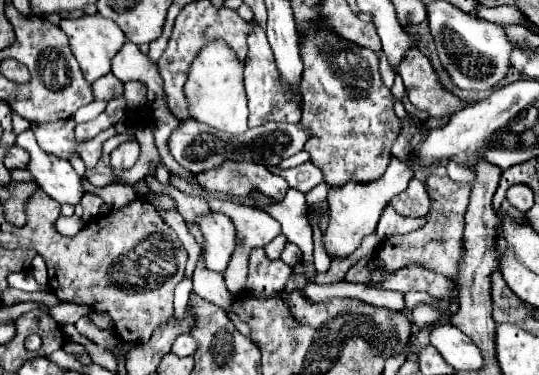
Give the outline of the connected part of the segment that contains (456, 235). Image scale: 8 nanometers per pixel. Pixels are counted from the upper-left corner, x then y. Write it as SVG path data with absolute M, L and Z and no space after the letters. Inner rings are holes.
M433 166L427 178L427 192L431 198L431 212L427 214L427 224L421 230L415 230L405 236L393 236L377 248L375 258L381 262L381 270L375 272L373 282L379 288L385 272L395 272L403 266L419 264L427 270L439 272L447 278L455 278L457 262L461 258L461 240L463 240L463 216L469 204L469 188L467 184L455 184L449 180L445 166Z

